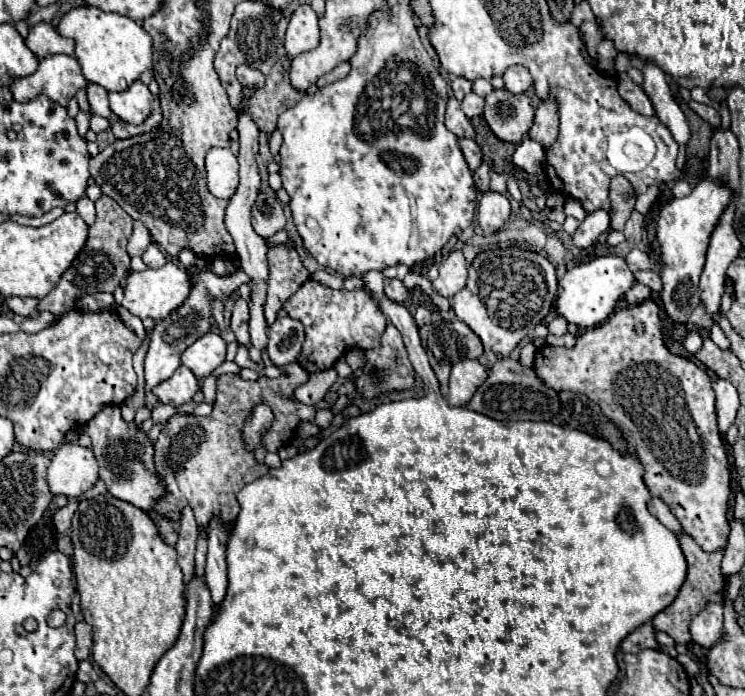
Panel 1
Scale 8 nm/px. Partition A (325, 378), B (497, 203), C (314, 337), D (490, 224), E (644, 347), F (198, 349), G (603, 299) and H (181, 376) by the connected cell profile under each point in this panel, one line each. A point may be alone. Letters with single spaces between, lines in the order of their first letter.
A
B D
C
E
F
G
H

